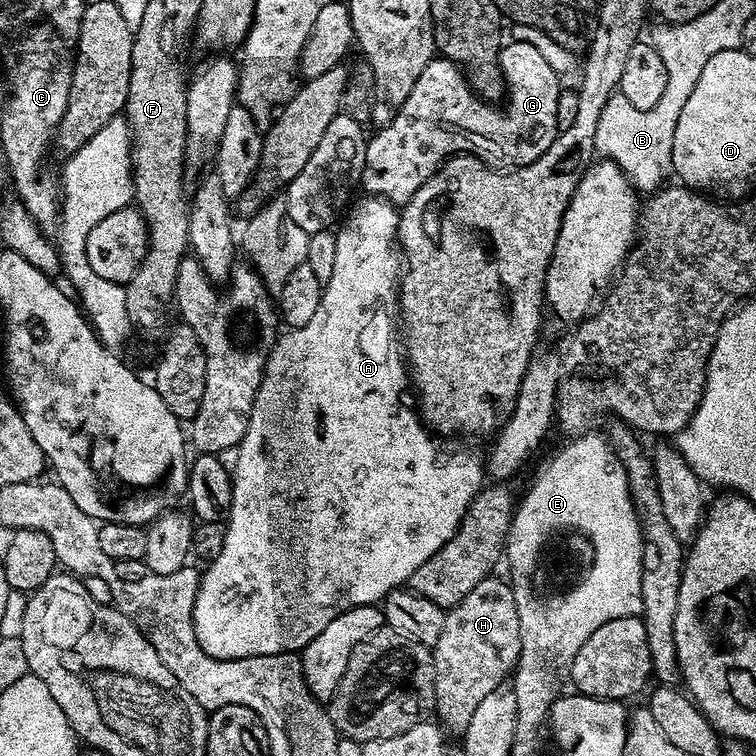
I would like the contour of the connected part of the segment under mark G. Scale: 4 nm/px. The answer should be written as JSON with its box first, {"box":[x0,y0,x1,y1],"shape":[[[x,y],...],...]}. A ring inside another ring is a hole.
{"box":[359,39,562,206],"shape":[[[509,39],[507,43],[500,49],[500,74],[504,77],[506,85],[506,103],[503,105],[504,112],[495,103],[480,99],[472,90],[469,77],[462,71],[460,65],[452,63],[450,60],[443,58],[433,58],[426,66],[426,70],[422,70],[422,74],[418,74],[418,82],[414,82],[414,90],[410,90],[410,98],[406,98],[406,102],[402,102],[402,106],[394,114],[394,118],[389,124],[377,127],[376,133],[371,133],[368,136],[368,157],[362,166],[362,174],[360,175],[359,187],[365,188],[367,195],[372,198],[379,198],[387,200],[393,206],[402,206],[406,202],[410,202],[410,198],[414,194],[414,190],[418,190],[418,186],[422,186],[422,182],[426,182],[426,178],[431,176],[439,170],[441,164],[448,159],[449,156],[457,154],[467,154],[469,156],[479,156],[483,164],[497,170],[507,170],[509,168],[521,168],[530,162],[534,162],[537,156],[546,154],[548,147],[553,144],[558,135],[558,98],[562,91],[561,73],[554,70],[554,66],[550,66],[550,62],[546,62],[546,58],[542,58],[542,54],[534,46],[530,46],[530,42],[518,42],[517,40]],[[388,164],[392,168],[396,168],[400,164],[400,176],[396,172],[388,172]]]}

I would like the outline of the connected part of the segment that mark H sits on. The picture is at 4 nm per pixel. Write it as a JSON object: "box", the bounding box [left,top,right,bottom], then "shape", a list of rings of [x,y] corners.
{"box":[431,576,520,734],"shape":[[[487,576],[462,602],[447,609],[442,638],[431,645],[432,663],[436,666],[434,712],[437,717],[440,715],[439,723],[456,734],[464,733],[482,698],[505,683],[520,661],[520,619],[514,590],[507,579],[498,577]]]}

